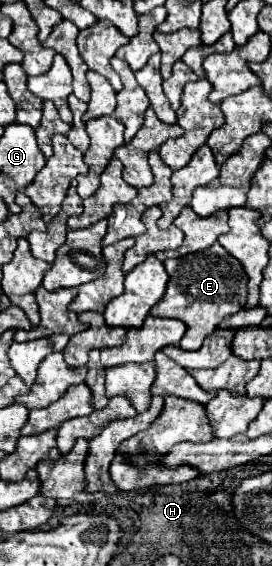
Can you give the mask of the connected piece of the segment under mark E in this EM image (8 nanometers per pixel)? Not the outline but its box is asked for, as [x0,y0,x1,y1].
[150,242,248,350]

